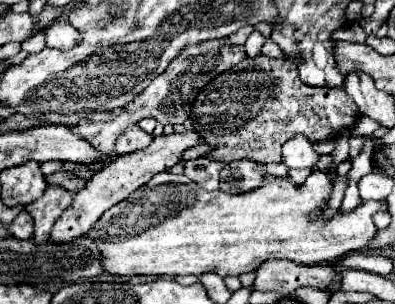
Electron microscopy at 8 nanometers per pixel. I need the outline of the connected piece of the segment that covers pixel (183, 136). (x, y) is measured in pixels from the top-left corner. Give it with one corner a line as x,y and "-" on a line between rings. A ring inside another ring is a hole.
187,127
185,133
173,133
173,135
155,137
153,143
147,149
135,151
135,153
125,155
125,157
117,157
107,167
103,167
99,173
95,173
91,177
91,181
87,181
87,185
79,193
75,193
73,203
55,221
49,241
63,243
63,241
75,241
75,237
85,237
89,233
89,229
97,223
97,219
107,209
111,209
119,201
127,199
135,189
139,189
141,185
145,185
153,175
169,171
173,165
177,165
181,161
183,151
187,151
187,149
191,149
195,145
201,145
201,143
205,143
203,137
193,127

